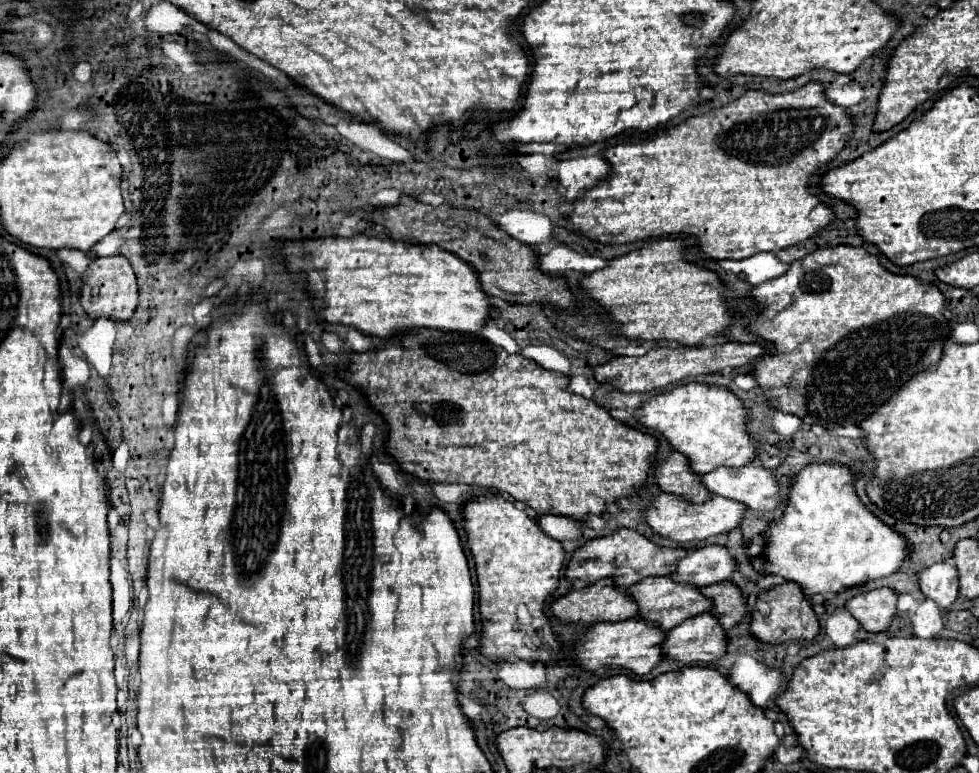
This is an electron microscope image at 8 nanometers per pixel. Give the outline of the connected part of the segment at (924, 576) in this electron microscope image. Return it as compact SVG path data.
M948 562L932 564L920 572L920 590L926 598L934 600L940 608L950 608L958 598L956 568Z

